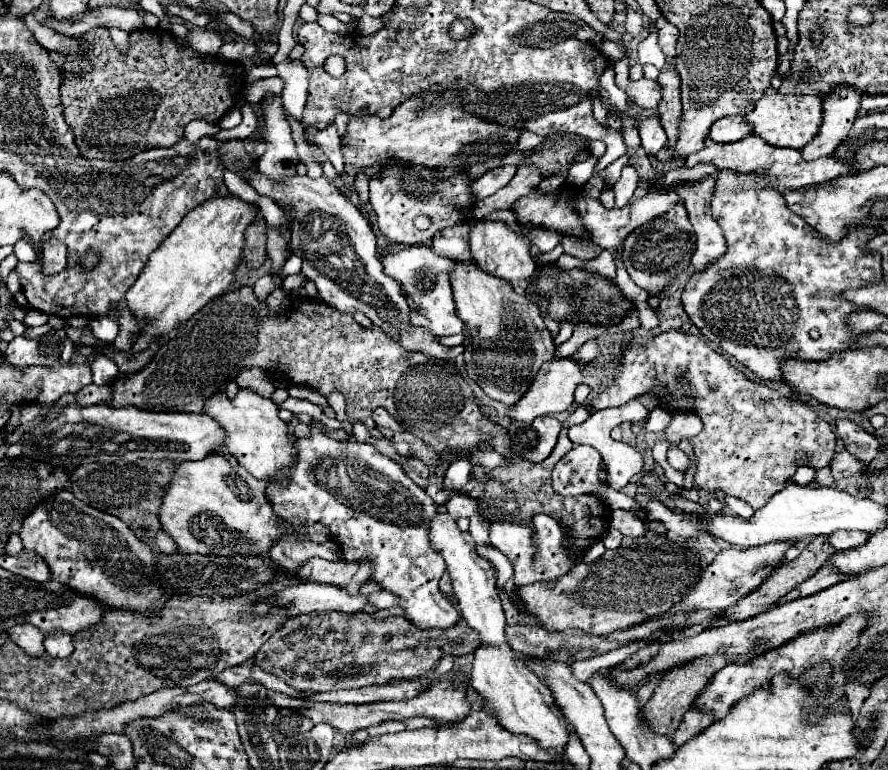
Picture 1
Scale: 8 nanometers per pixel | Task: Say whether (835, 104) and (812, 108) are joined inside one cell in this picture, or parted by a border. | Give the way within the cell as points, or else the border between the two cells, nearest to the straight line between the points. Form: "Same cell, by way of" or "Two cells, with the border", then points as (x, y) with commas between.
Two cells, with the border (801, 149), (810, 144), (815, 139), (815, 136), (820, 134), (824, 116), (822, 99)

